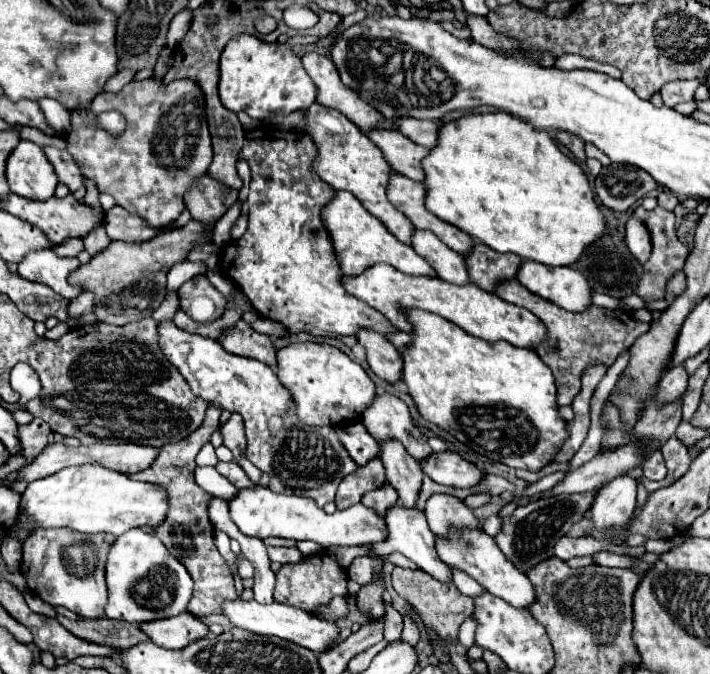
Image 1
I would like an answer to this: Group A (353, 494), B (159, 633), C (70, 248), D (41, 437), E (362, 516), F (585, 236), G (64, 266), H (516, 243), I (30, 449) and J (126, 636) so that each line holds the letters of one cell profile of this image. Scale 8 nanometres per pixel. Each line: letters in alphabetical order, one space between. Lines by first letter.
A
B
C
D I
E
F H
G
J

